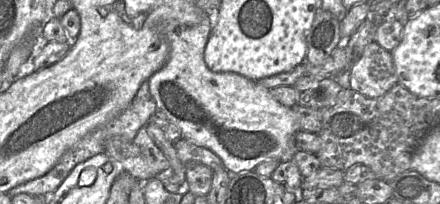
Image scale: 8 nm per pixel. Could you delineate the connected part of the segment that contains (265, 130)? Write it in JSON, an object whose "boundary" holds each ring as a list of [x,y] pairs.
{"boundary":[[[208,16],[193,26],[179,23],[161,26],[161,35],[170,46],[169,59],[148,79],[157,109],[180,128],[184,139],[219,156],[231,175],[253,171],[268,160],[293,160],[297,151],[294,136],[301,129],[296,113],[279,103],[258,81],[233,72],[211,71],[204,61],[210,33]]]}

